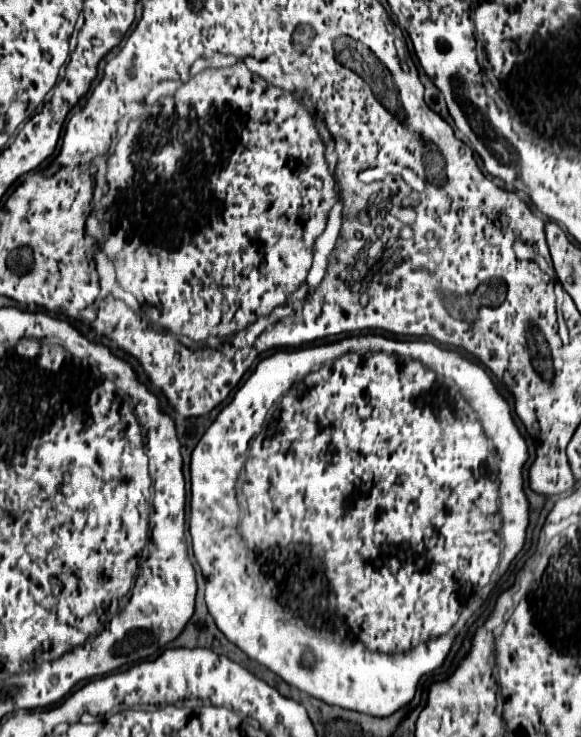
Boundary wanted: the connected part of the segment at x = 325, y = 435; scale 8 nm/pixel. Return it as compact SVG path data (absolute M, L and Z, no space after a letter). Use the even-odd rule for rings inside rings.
M361 334L358 335L358 338L344 338L344 340L340 340L340 342L332 342L328 344L316 345L316 346L306 346L300 347L298 349L279 349L276 351L276 354L272 354L270 358L264 358L264 360L260 360L260 364L256 366L256 370L250 374L250 378L238 388L238 392L234 394L234 398L232 398L232 402L228 404L228 406L224 406L222 408L222 412L218 414L218 418L214 420L214 424L206 430L206 434L200 438L200 442L196 444L196 448L194 448L194 452L192 452L192 462L190 462L190 536L192 536L192 548L194 548L194 556L196 556L196 562L198 562L198 566L200 566L200 570L202 570L202 574L204 574L204 580L206 580L206 604L208 604L208 610L210 610L210 614L212 614L212 618L214 618L214 622L216 622L216 626L224 632L224 636L232 642L232 644L236 644L248 658L252 658L252 660L256 660L258 664L262 664L262 666L266 666L268 670L272 670L274 674L278 674L284 682L288 682L290 686L296 686L298 690L302 690L302 692L306 692L306 694L310 694L310 696L314 696L314 698L318 698L318 700L322 700L322 702L326 702L326 704L334 704L334 706L342 706L342 708L350 708L350 710L358 710L358 712L364 712L364 714L370 714L370 716L390 716L392 712L396 712L398 708L402 708L402 706L406 706L412 698L414 698L414 692L416 692L416 684L418 684L418 680L420 680L420 676L424 676L424 674L428 674L428 672L432 672L432 670L436 670L442 662L444 662L444 658L446 658L446 654L448 654L448 650L450 650L450 646L452 646L452 640L454 640L454 636L450 636L450 634L446 634L454 624L456 624L456 620L460 618L460 614L462 614L462 610L464 610L464 606L466 606L466 602L472 598L472 594L474 594L474 588L482 588L482 586L486 586L488 582L490 582L490 576L492 576L492 572L494 570L498 570L498 572L504 572L506 568L508 569L510 563L512 562L512 558L520 552L520 548L522 548L522 544L524 544L524 534L526 534L526 522L528 522L528 500L526 500L526 496L524 496L524 488L522 488L522 466L524 466L524 462L528 460L528 446L526 446L526 440L522 438L522 434L518 432L518 428L516 428L516 424L514 424L514 420L512 420L512 416L510 416L510 408L508 408L508 402L504 400L504 396L498 392L498 388L496 388L496 384L492 382L492 378L488 376L488 372L480 366L480 364L476 364L476 362L472 362L472 360L468 360L468 358L464 358L460 352L448 352L448 350L440 350L436 343L434 342L426 342L422 339L419 340L394 340L392 338L385 338L381 335L373 335L373 334ZM482 426L486 426L486 434L490 434L490 442L494 442L494 450L498 450L498 462L496 462L496 458L494 458L494 452L490 450L490 446L488 446L488 438L486 438L486 434L484 434L484 428Z

